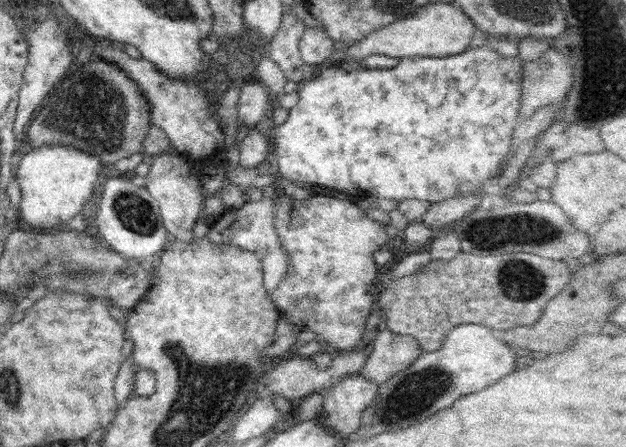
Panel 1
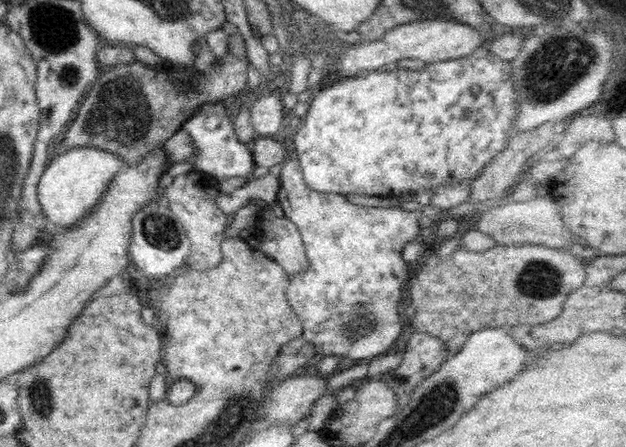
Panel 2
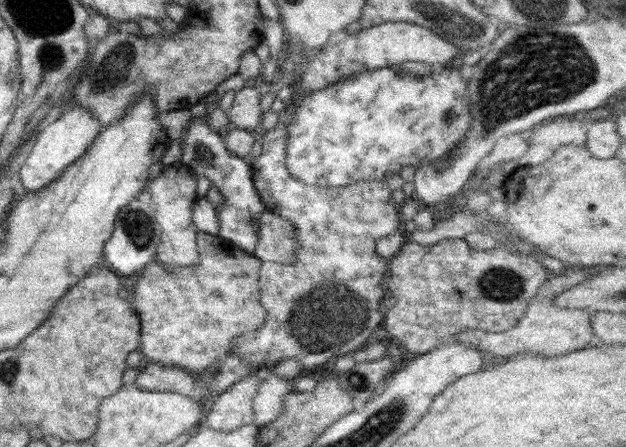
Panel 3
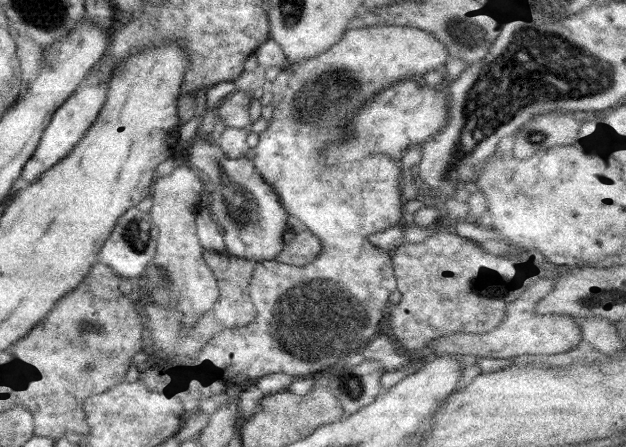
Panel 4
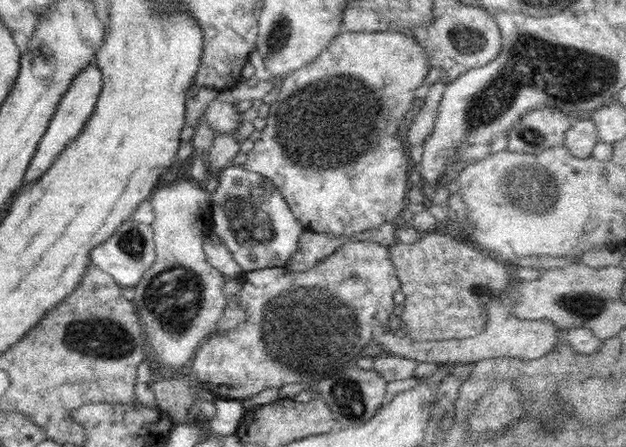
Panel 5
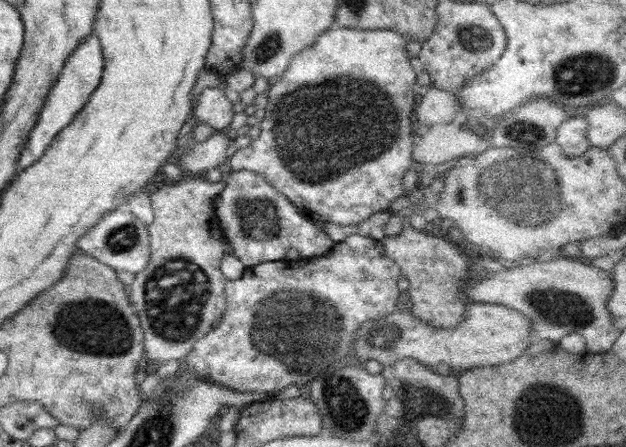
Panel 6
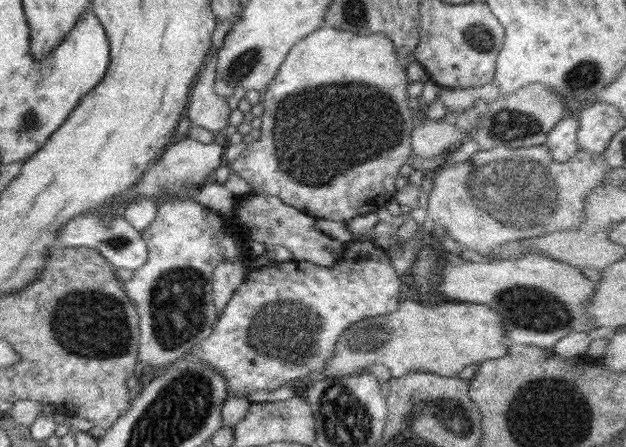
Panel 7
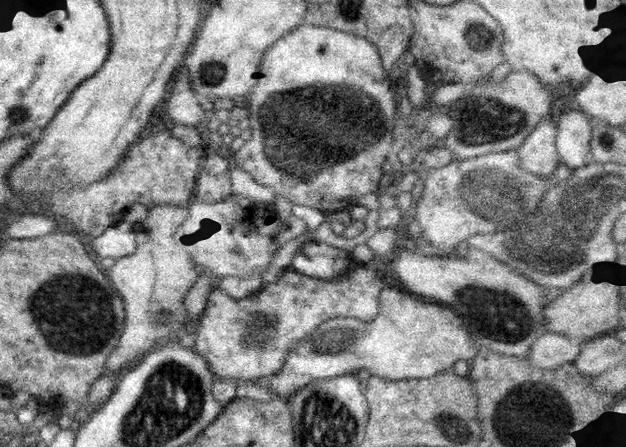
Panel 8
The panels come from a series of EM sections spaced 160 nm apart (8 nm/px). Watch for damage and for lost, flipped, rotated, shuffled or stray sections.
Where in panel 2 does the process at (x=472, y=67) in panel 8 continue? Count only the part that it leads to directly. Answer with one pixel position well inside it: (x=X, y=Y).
(x=409, y=0)

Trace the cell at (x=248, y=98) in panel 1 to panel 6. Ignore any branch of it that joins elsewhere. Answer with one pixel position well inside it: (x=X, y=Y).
(x=214, y=108)

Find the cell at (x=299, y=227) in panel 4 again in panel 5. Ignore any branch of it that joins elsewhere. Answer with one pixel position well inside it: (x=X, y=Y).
(x=313, y=246)

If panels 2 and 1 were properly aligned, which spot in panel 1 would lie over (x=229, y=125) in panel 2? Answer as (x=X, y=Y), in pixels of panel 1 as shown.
(x=210, y=115)

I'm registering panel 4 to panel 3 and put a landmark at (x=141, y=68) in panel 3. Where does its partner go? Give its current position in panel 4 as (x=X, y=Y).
(x=141, y=68)

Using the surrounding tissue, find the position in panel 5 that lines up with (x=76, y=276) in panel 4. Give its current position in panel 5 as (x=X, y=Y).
(x=77, y=285)

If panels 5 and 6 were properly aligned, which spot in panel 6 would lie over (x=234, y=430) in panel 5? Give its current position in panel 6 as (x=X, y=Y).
(x=231, y=423)

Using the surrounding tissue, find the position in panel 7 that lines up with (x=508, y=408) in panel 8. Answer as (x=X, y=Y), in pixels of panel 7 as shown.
(x=525, y=407)

